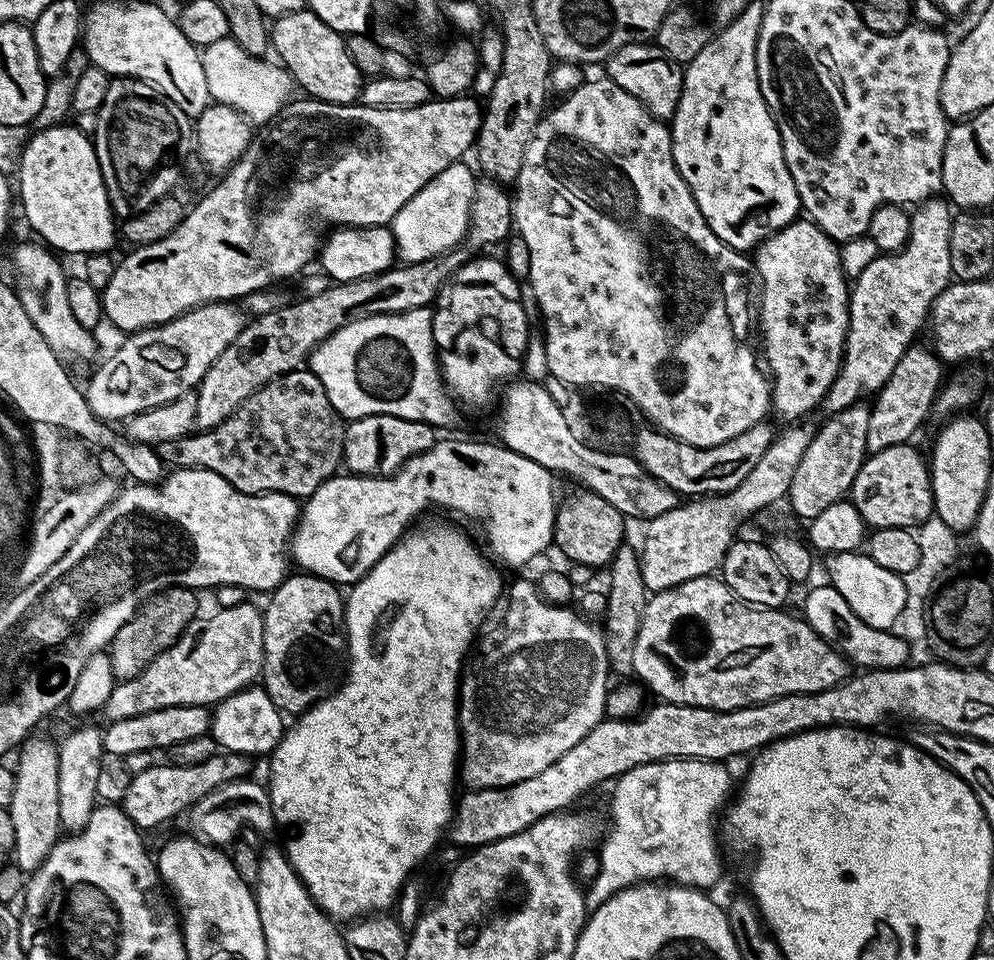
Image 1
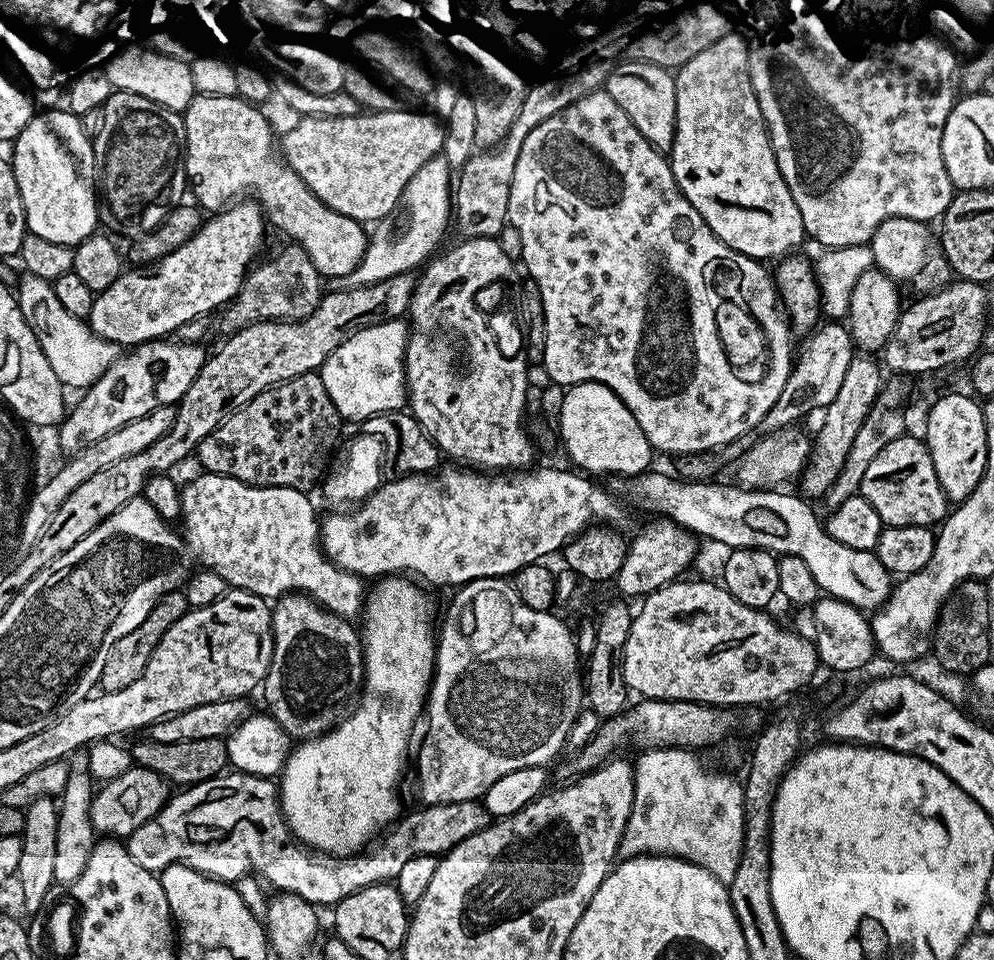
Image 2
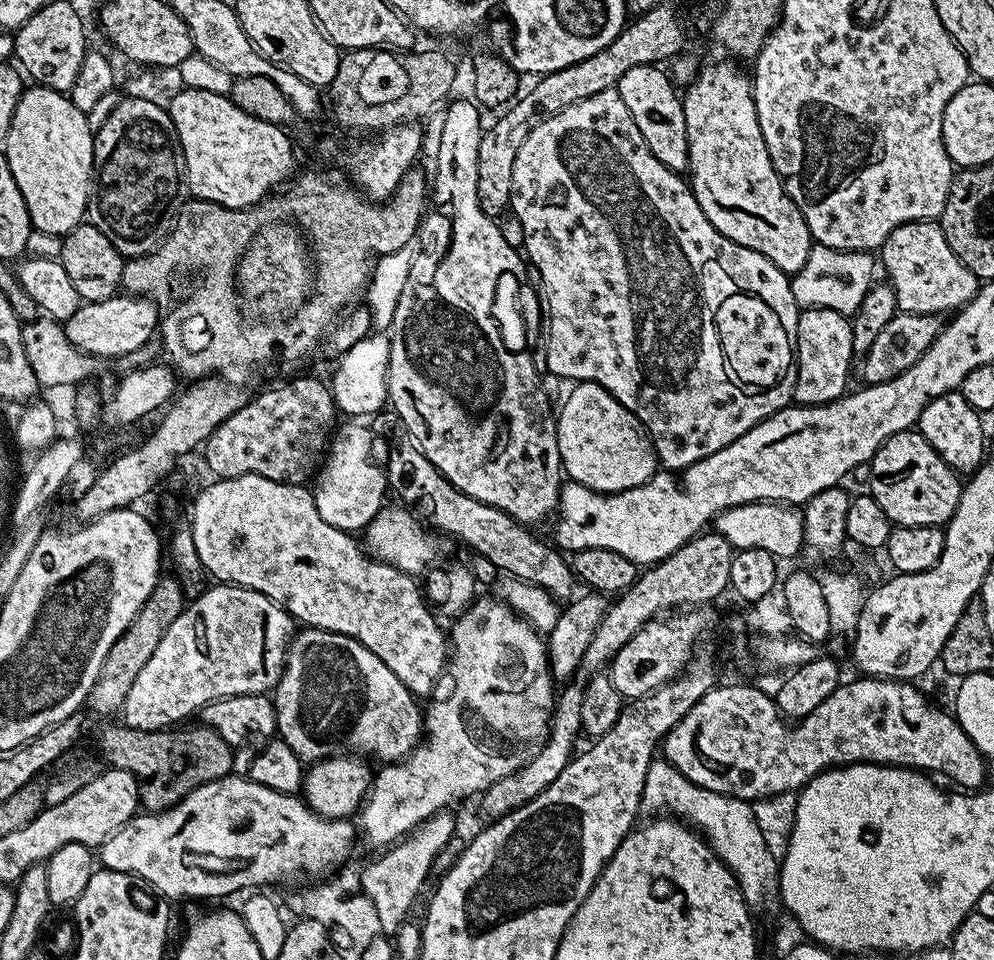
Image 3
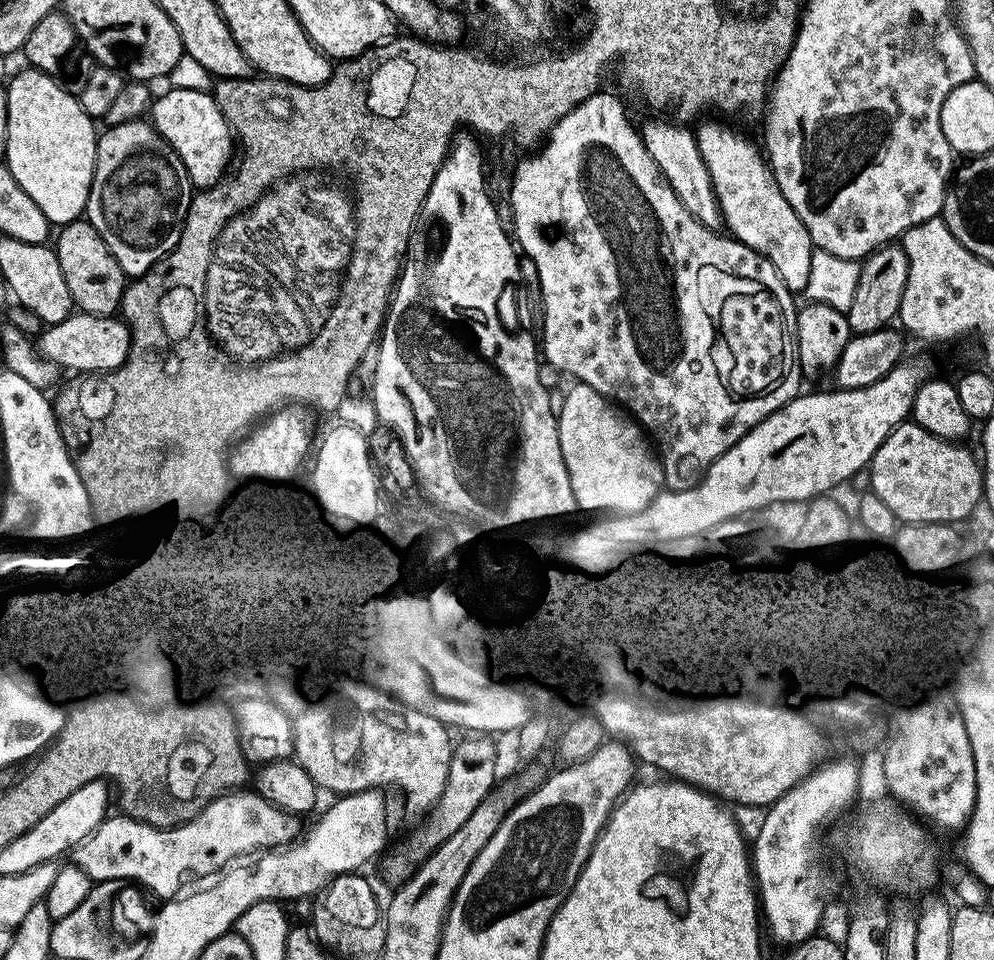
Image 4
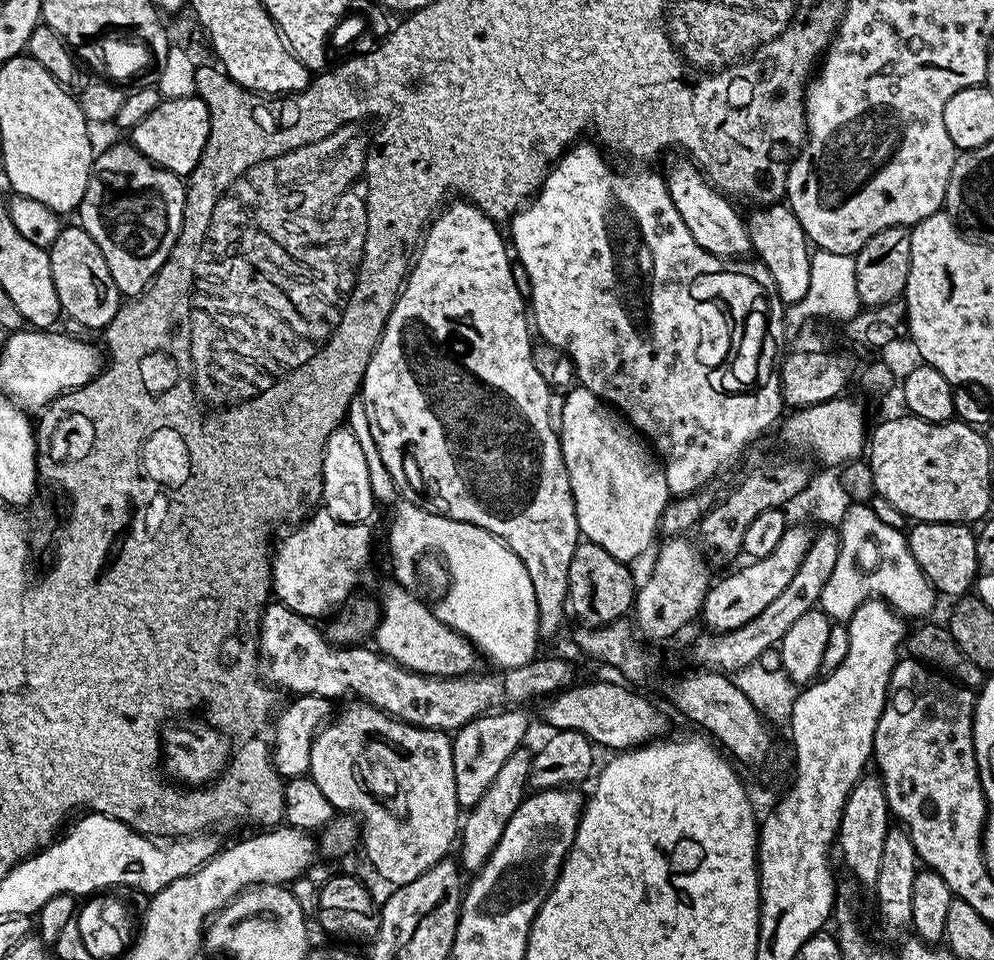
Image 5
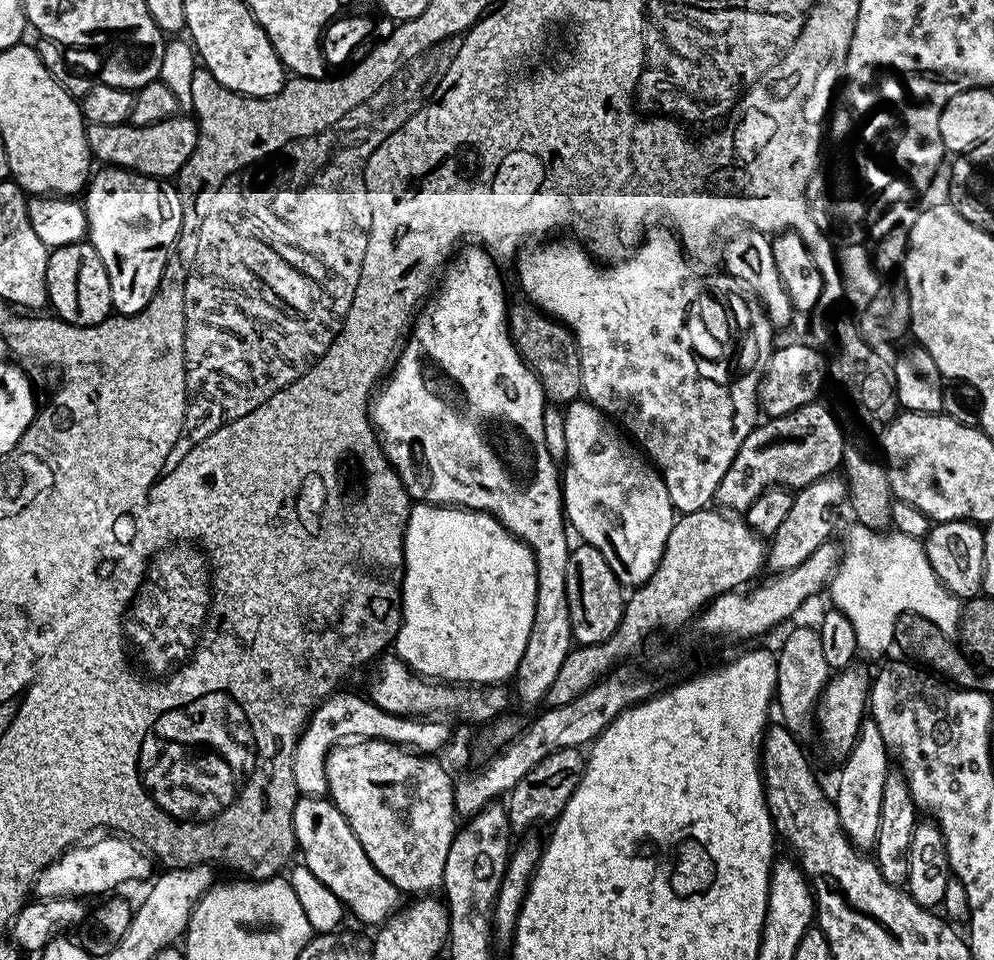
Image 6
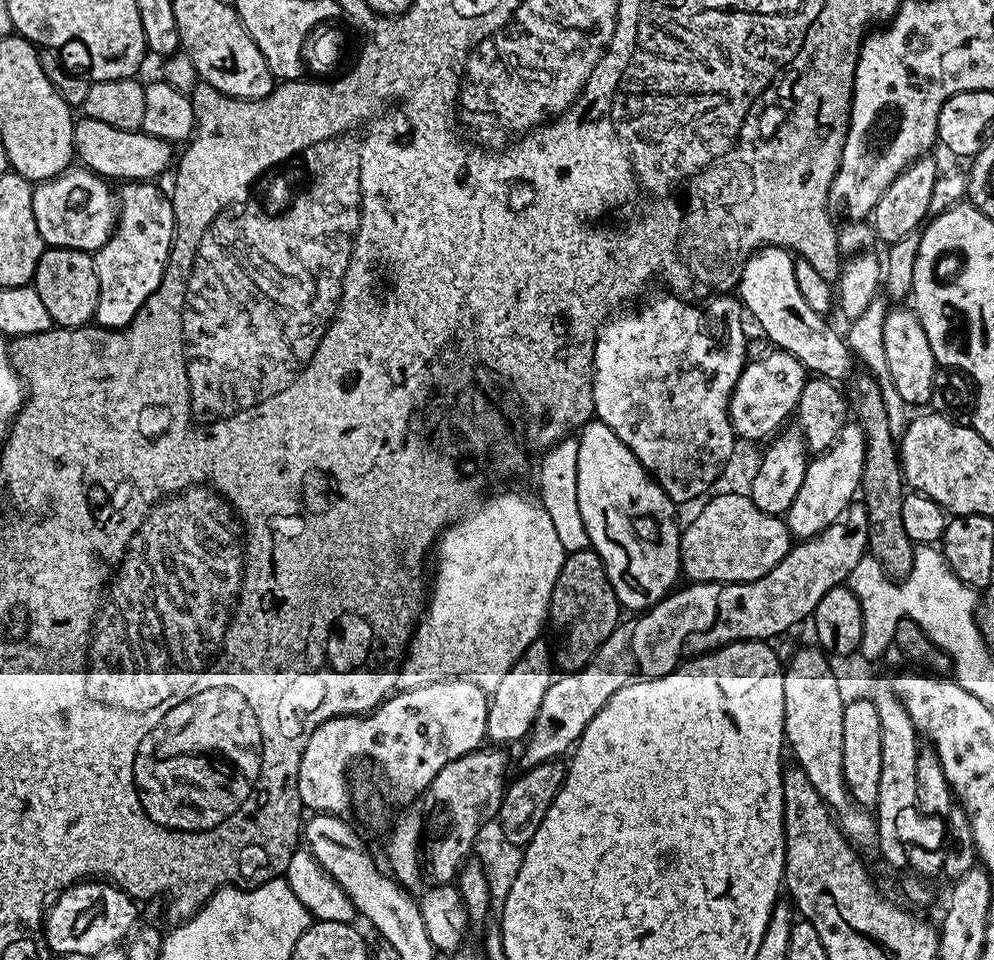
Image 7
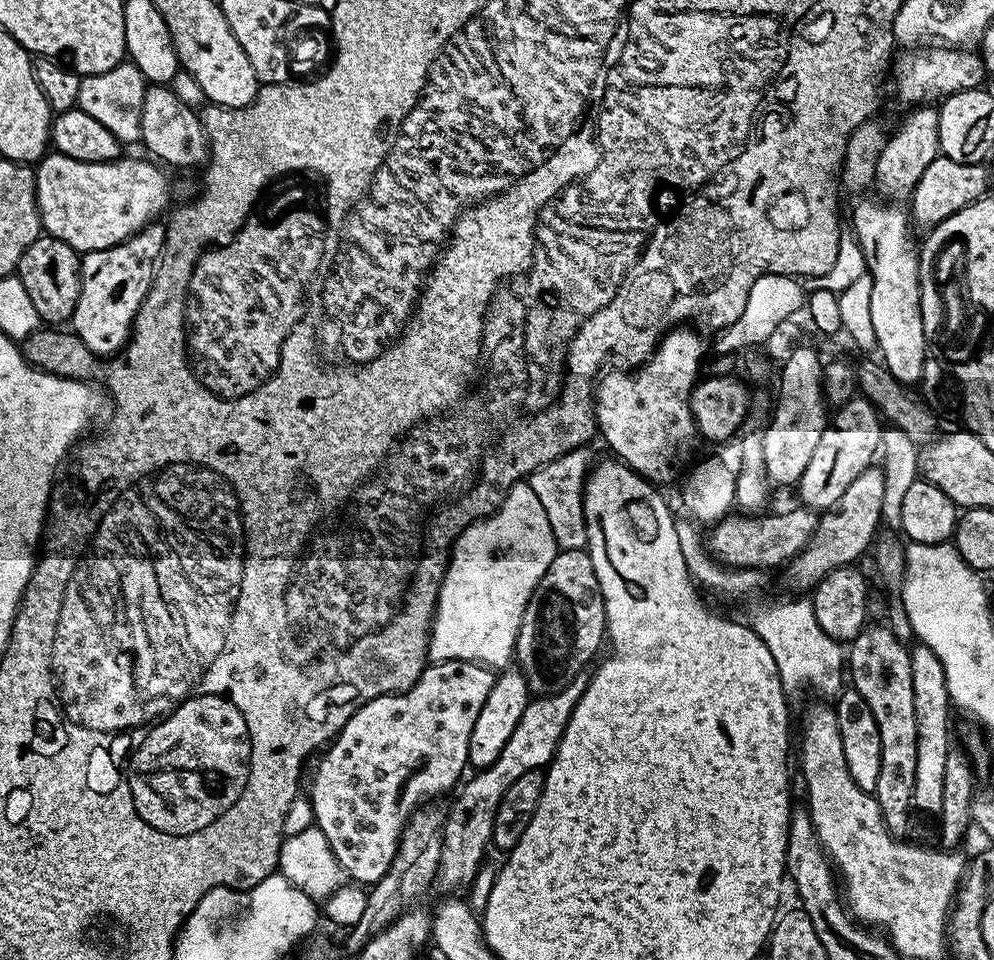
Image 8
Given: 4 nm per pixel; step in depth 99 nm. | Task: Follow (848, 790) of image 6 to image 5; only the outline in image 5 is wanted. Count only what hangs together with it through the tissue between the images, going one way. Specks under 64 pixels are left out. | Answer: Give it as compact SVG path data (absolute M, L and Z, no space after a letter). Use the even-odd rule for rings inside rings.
M865 774L850 790L846 798L846 806L842 810L840 835L838 837L838 852L844 855L844 864L868 886L875 885L878 878L878 865L882 859L882 842L886 838L890 827L890 813L884 784L879 775ZM872 775L872 776L871 776ZM889 820L889 821L888 821Z

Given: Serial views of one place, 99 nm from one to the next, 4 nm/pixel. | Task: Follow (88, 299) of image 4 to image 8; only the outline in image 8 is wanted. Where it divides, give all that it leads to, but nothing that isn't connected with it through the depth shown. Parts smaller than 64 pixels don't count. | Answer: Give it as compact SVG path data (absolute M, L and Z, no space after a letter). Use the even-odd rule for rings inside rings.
M47 234L38 237L22 254L18 277L45 325L60 326L63 320L71 321L80 298L80 261L76 249Z

